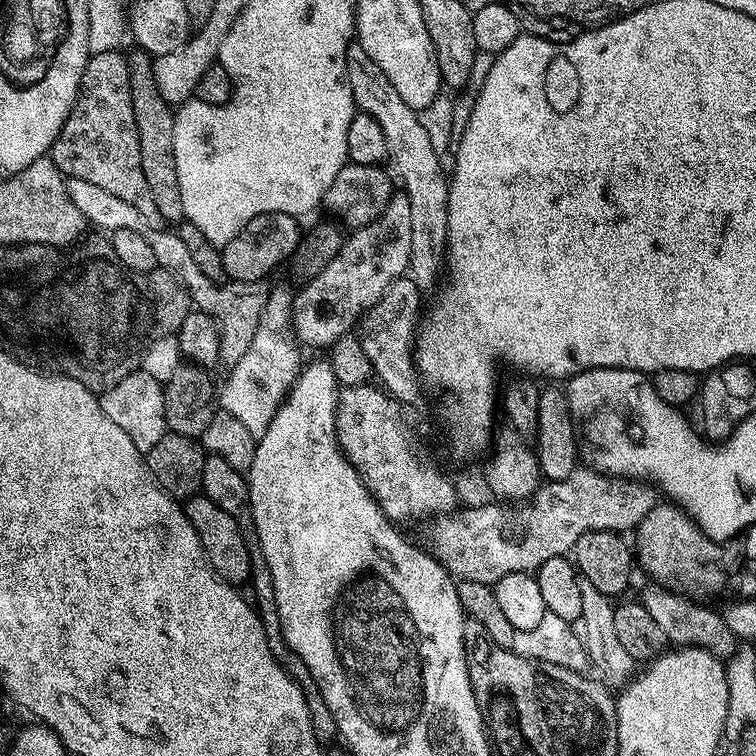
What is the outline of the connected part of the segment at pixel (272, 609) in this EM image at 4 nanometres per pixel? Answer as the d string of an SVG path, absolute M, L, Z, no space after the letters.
M208 454L205 455L204 465L202 466L200 487L203 495L208 496L210 502L214 502L214 506L222 506L222 510L226 510L226 514L230 514L230 518L234 518L234 522L240 527L240 533L246 542L246 550L248 551L250 585L252 584L253 596L251 596L251 599L254 601L256 613L260 616L270 650L277 662L286 670L288 677L302 690L302 698L306 698L306 710L310 710L312 729L317 740L327 742L327 740L333 739L332 741L335 741L338 733L334 722L334 714L330 714L330 706L326 706L326 698L322 698L322 694L318 690L318 682L314 682L310 670L306 670L306 662L302 662L302 658L298 658L298 654L294 654L294 650L288 645L284 637L284 631L280 625L278 606L274 598L274 578L270 578L270 566L266 566L266 558L262 554L262 546L258 542L258 534L256 533L252 507L250 506L250 490L248 489L245 473L234 470L234 466L230 466L230 462Z

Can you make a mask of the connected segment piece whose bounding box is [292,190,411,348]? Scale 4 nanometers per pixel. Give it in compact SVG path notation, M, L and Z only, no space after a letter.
M403 190L393 191L382 214L374 222L355 229L330 266L293 295L293 335L301 345L328 348L355 327L364 312L382 296L386 286L408 272L410 229L410 198Z

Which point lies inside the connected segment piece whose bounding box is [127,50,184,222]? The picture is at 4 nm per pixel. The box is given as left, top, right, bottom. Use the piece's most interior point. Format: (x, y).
(153, 116)

